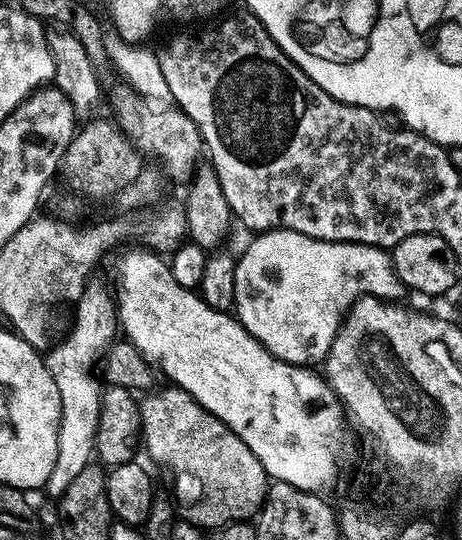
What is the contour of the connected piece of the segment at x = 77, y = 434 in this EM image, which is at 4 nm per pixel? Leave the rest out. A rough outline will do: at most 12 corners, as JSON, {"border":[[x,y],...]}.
{"border":[[89,281],[45,355],[62,399],[59,498],[93,459],[100,354],[118,332],[113,293]]}

